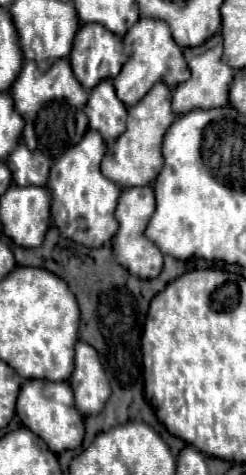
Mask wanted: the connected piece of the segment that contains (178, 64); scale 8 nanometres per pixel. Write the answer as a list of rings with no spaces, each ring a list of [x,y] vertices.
[[[138,19],[138,23],[134,23],[124,37],[124,55],[128,55],[128,63],[122,67],[118,77],[114,77],[114,89],[118,99],[128,107],[138,103],[142,95],[146,95],[146,91],[158,81],[174,89],[190,77],[182,49],[174,43],[170,27],[160,19]]]

